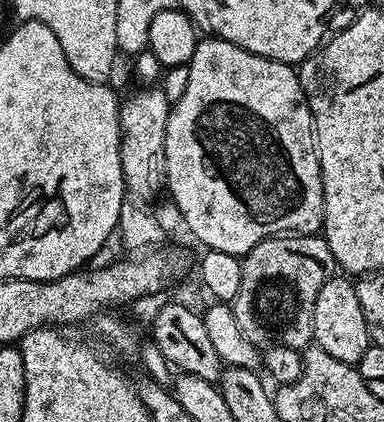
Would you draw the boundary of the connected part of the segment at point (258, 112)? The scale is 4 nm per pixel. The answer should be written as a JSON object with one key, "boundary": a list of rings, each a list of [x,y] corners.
{"boundary":[[[204,37],[199,40],[192,54],[192,59],[186,65],[186,72],[188,71],[188,80],[184,83],[184,88],[180,91],[180,96],[175,96],[174,102],[171,104],[168,112],[168,120],[166,121],[166,149],[164,150],[164,174],[166,176],[166,191],[172,194],[172,199],[176,202],[176,207],[180,210],[180,215],[184,218],[186,226],[192,230],[192,235],[200,243],[205,243],[203,246],[210,251],[217,251],[218,253],[230,253],[237,257],[247,255],[250,249],[254,249],[254,245],[258,245],[263,239],[270,239],[274,235],[283,235],[285,233],[295,233],[297,235],[314,235],[317,234],[324,226],[324,212],[322,210],[322,177],[320,176],[320,156],[316,153],[316,137],[312,130],[312,114],[308,108],[308,102],[304,96],[304,90],[300,84],[300,77],[297,68],[291,63],[279,63],[273,59],[267,59],[261,55],[250,53],[246,49],[242,49],[238,45],[234,45],[225,39],[218,39],[215,37]]]}

